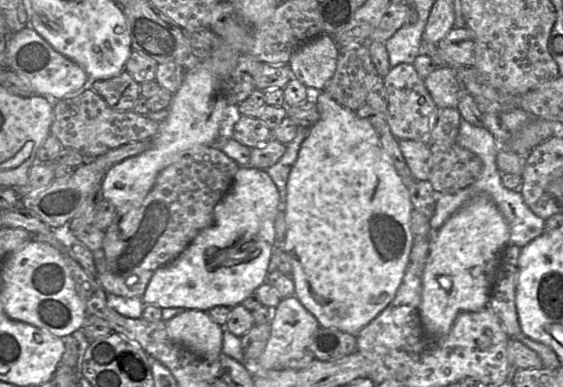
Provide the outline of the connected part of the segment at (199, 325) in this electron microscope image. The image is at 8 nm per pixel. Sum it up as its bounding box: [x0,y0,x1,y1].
[167,310,224,360]

